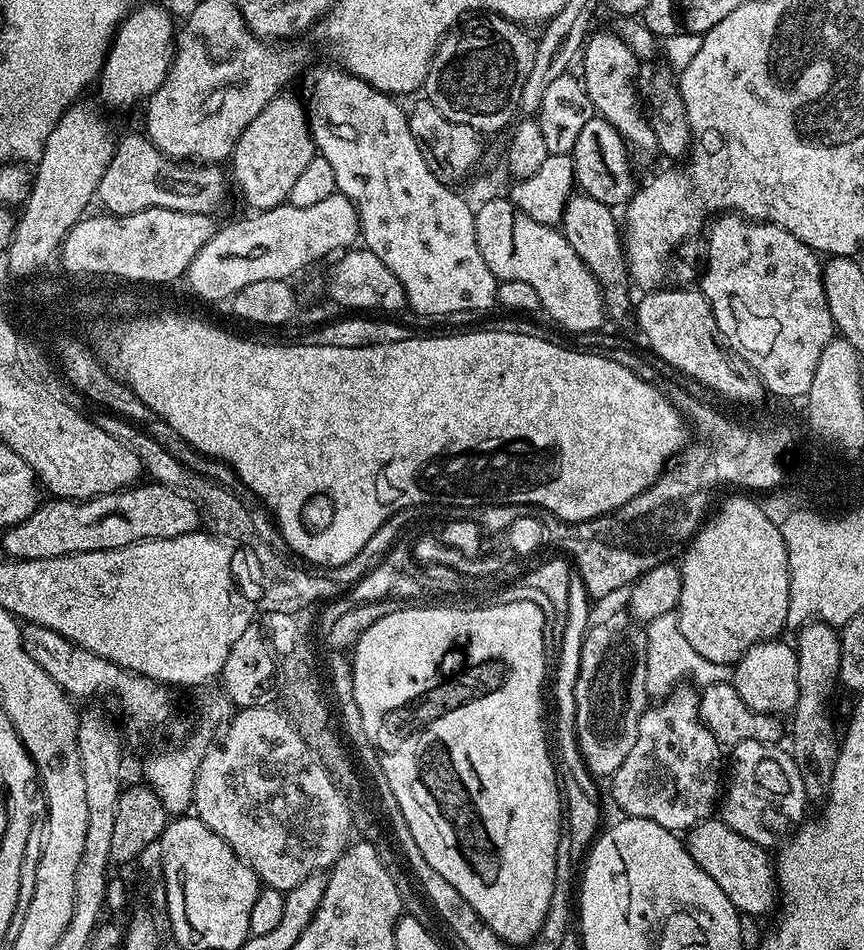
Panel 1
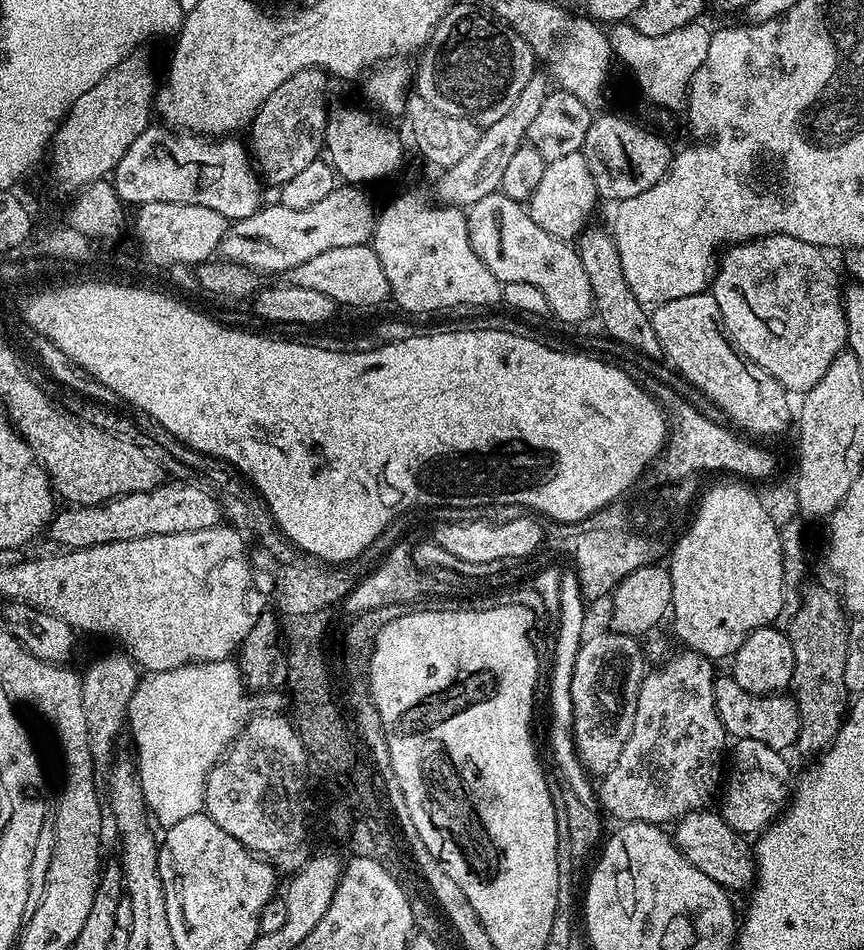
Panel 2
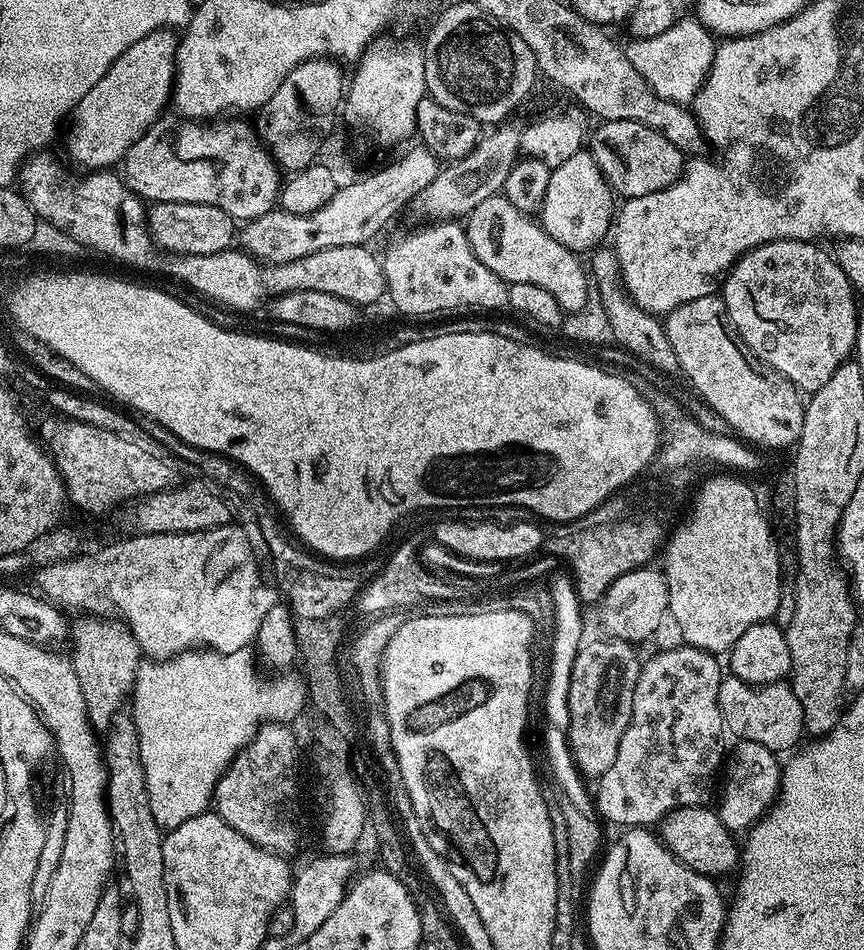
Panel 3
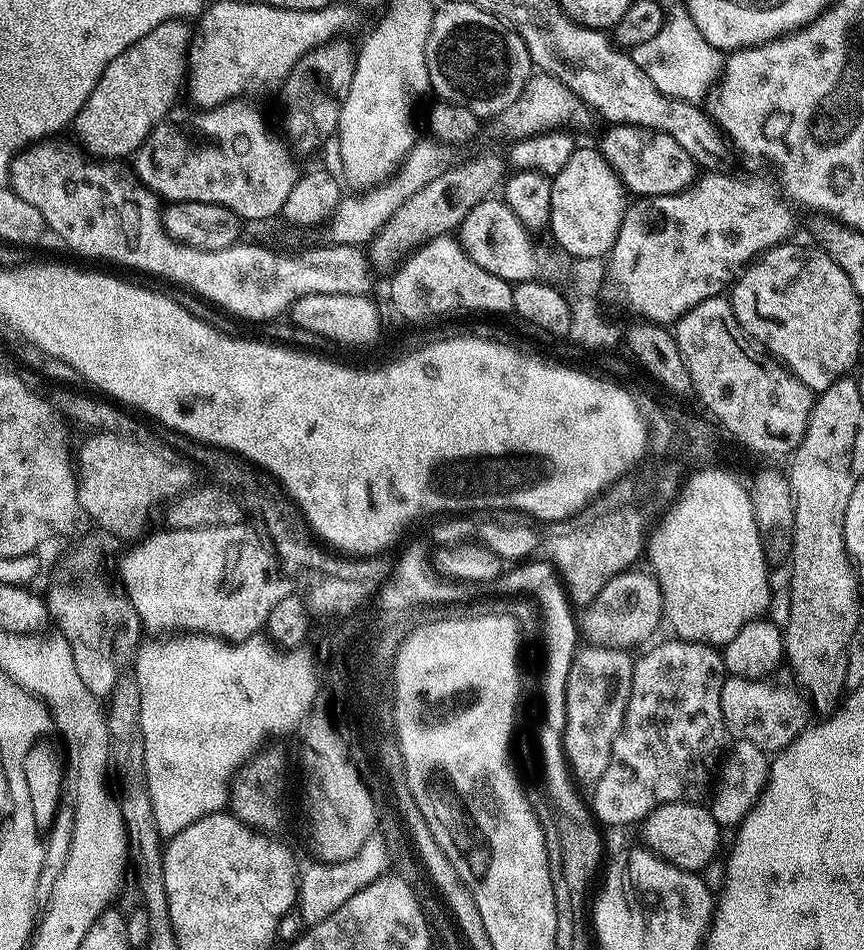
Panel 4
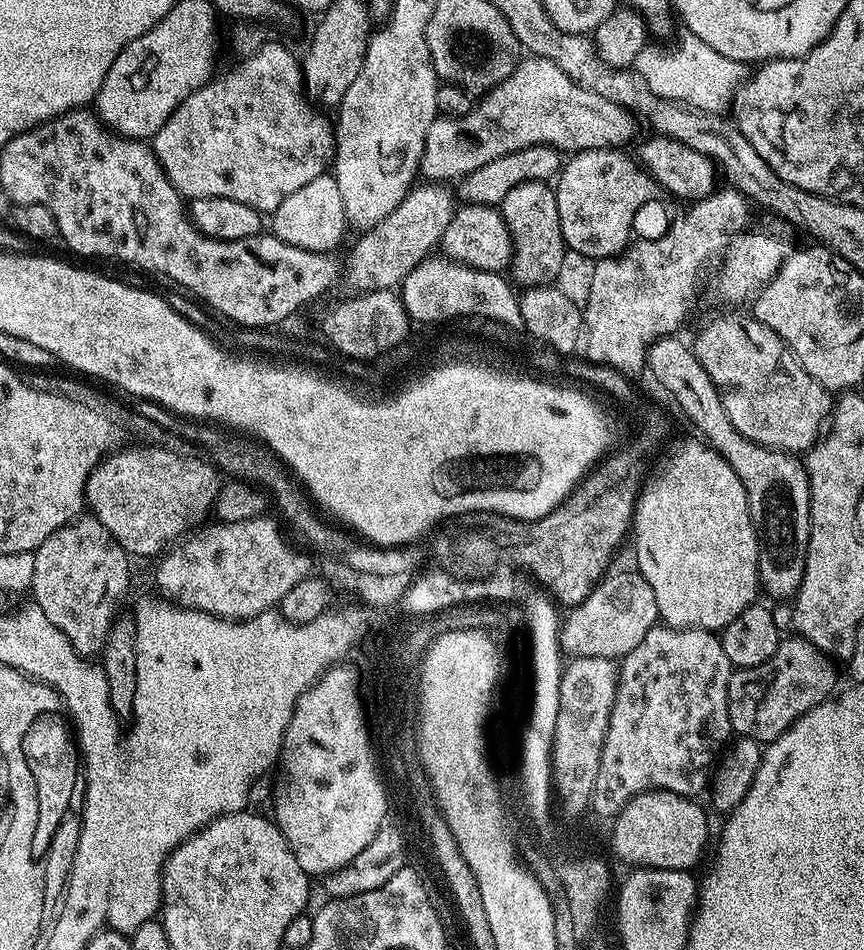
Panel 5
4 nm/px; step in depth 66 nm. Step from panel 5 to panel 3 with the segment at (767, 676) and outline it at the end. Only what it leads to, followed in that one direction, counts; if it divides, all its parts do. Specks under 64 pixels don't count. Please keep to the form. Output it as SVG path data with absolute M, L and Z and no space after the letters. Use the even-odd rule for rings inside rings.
M725 675L718 690L718 706L722 710L725 729L731 735L733 732L736 738L758 742L775 754L795 749L801 743L800 735L805 735L806 732L804 711L798 698L792 693L791 687L780 682L757 687L747 684L745 680L739 680L737 676Z

